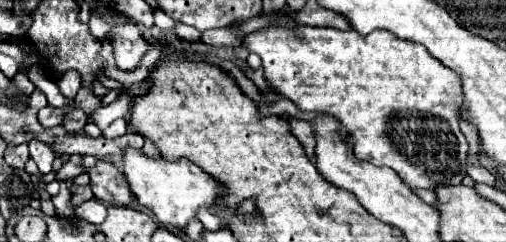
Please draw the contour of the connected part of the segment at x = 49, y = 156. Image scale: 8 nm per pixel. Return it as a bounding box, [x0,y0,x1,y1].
[29,139,57,173]

